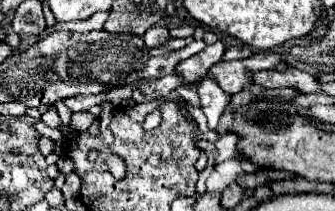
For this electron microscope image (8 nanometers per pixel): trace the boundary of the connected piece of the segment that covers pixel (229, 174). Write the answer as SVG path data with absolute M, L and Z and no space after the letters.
M237 155L233 161L223 161L223 163L215 165L207 179L207 191L223 191L229 183L233 183L239 175L245 173L241 169L243 163L245 163L245 159L239 159L239 155Z

